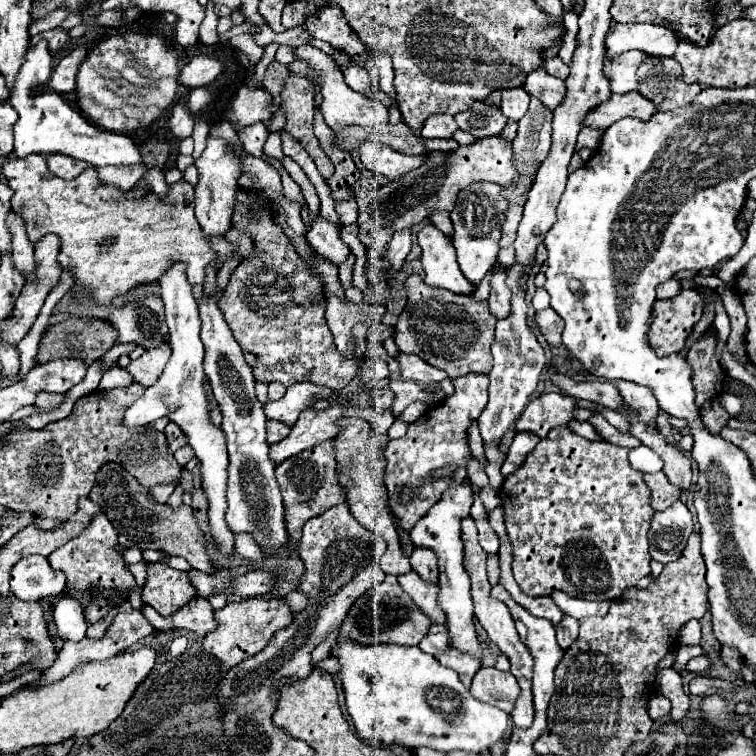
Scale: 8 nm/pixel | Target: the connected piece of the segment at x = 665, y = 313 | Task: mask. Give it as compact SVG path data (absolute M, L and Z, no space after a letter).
M681 290L681 294L671 300L657 300L653 304L653 316L655 320L649 330L649 342L655 348L657 356L669 356L671 352L679 352L685 348L687 336L703 316L703 298L695 290Z

